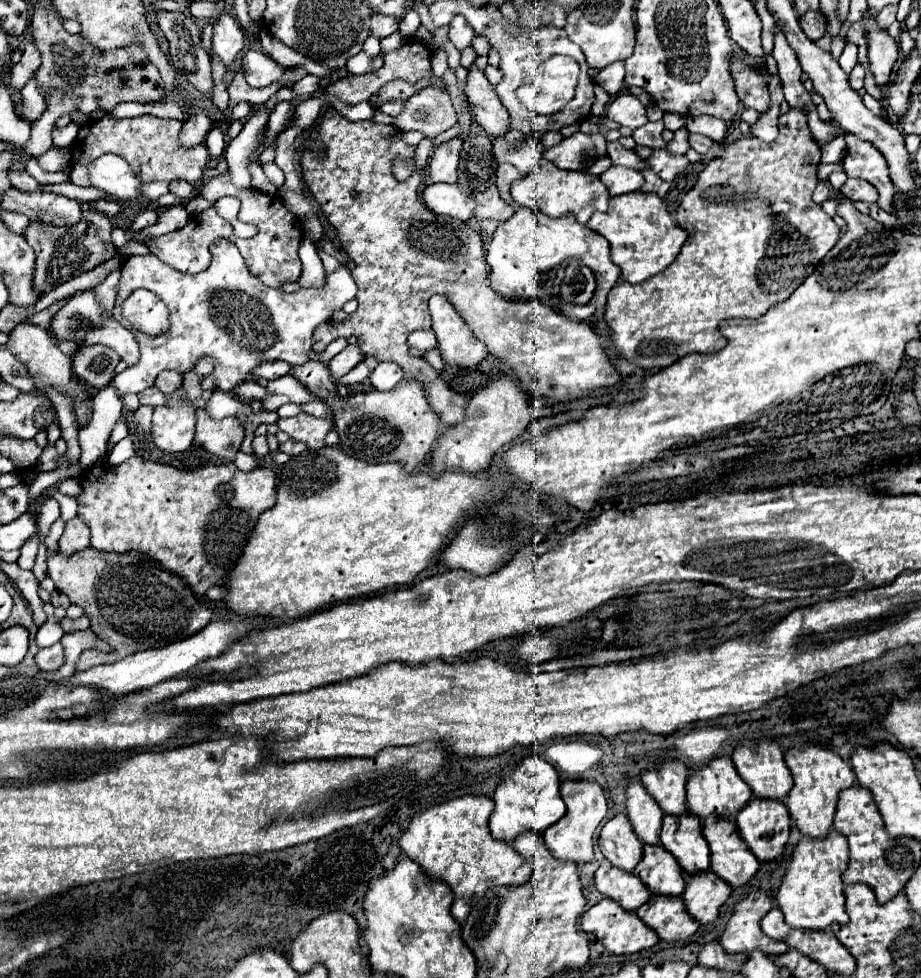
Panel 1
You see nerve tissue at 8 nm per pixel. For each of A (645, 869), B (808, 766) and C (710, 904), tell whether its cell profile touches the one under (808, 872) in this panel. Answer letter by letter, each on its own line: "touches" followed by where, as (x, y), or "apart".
A: apart
B: touches (820, 836)
C: apart

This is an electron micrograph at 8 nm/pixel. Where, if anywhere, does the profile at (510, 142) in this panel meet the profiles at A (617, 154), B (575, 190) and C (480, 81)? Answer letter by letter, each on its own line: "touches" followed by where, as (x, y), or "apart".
A: apart
B: touches (537, 167)
C: touches (502, 134)

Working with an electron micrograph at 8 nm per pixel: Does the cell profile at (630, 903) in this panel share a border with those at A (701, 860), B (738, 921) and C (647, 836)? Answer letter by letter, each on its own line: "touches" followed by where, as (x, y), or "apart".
A: apart
B: apart
C: apart

